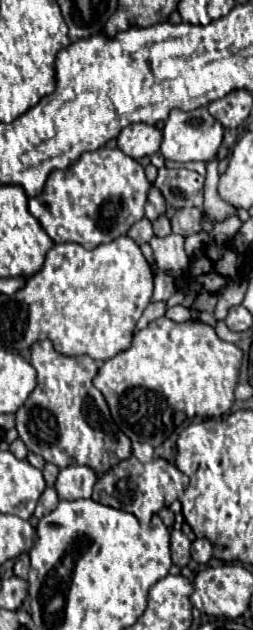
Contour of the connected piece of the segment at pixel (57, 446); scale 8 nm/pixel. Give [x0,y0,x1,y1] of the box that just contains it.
[17,339,131,477]

